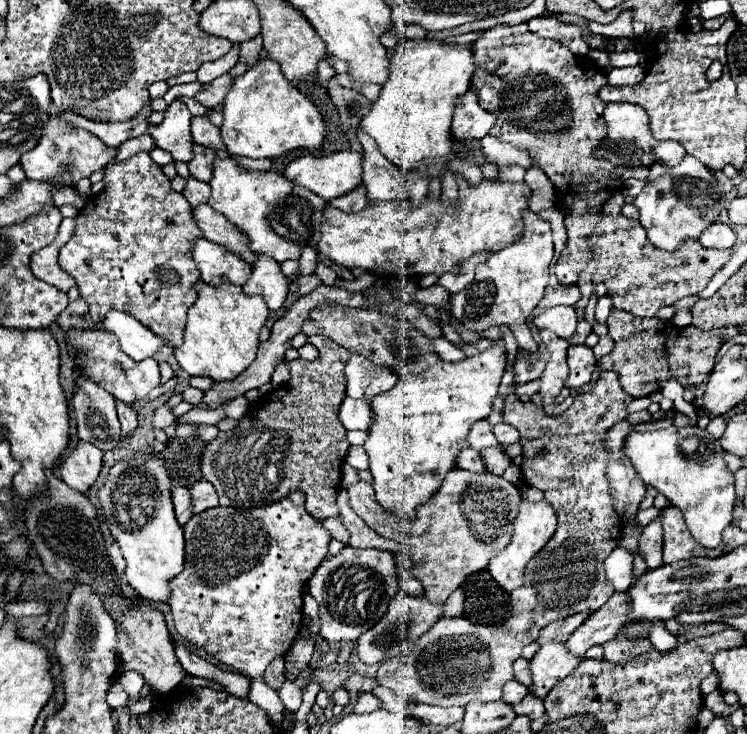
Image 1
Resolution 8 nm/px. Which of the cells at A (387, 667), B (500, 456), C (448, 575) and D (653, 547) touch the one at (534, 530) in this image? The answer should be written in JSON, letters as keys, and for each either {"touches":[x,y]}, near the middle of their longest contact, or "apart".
{"A":{"touches":[542,547]},"B":"apart","C":{"touches":[512,532]},"D":"apart"}

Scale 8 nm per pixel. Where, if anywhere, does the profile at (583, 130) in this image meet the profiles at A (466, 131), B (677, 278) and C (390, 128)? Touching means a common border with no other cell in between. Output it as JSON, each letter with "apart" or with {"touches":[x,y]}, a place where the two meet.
{"A":{"touches":[484,109]},"B":{"touches":[591,250]},"C":{"touches":[473,65]}}

